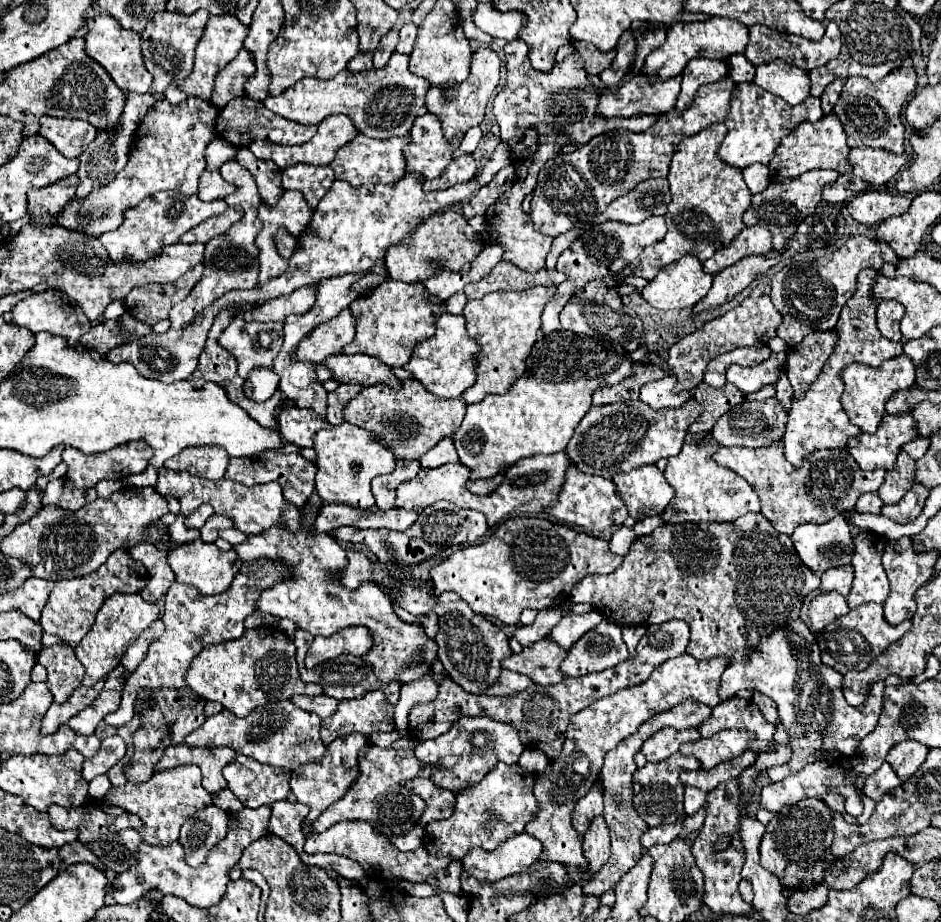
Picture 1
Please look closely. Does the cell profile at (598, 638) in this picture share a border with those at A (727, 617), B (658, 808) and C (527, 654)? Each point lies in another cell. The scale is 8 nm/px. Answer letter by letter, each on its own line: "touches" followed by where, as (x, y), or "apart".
A: touches (611, 621)
B: apart
C: touches (559, 665)

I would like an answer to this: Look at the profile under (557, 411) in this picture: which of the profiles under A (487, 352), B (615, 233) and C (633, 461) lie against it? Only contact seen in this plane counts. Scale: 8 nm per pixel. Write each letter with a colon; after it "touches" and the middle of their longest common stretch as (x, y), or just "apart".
A: touches (514, 382)
B: touches (551, 333)
C: touches (576, 426)

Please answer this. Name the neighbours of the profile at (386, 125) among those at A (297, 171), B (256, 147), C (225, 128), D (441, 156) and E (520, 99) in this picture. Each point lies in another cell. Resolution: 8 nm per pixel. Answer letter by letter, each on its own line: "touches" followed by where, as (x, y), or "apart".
A: apart
B: touches (352, 122)
C: touches (285, 118)
D: touches (412, 125)
E: apart

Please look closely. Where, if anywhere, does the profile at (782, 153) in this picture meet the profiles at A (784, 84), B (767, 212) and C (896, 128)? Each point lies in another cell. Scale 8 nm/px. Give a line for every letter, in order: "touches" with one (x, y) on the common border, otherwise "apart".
A: apart
B: touches (806, 172)
C: touches (842, 129)

